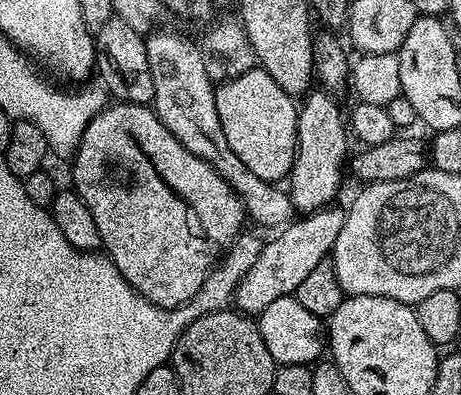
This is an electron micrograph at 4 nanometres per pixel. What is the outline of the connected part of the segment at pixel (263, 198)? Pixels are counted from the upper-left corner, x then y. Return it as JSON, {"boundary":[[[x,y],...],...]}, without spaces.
{"boundary":[[[155,29],[145,36],[146,52],[148,53],[148,69],[152,73],[152,89],[154,101],[152,110],[158,114],[160,121],[188,149],[188,153],[196,153],[228,185],[242,202],[247,216],[255,219],[262,227],[281,229],[295,218],[294,202],[290,200],[289,190],[283,189],[278,183],[269,183],[244,165],[236,153],[232,153],[232,145],[224,138],[224,128],[220,126],[220,117],[216,117],[216,97],[214,96],[215,84],[204,73],[204,57],[202,48],[197,42],[185,39],[174,31],[161,31]]]}

